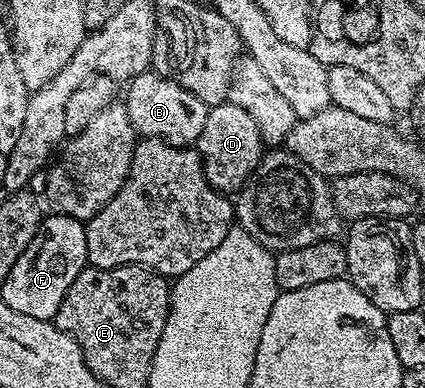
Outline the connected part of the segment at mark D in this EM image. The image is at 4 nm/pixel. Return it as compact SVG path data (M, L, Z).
M228 100L220 106L208 109L205 128L201 128L197 149L203 162L203 178L206 185L220 192L239 192L258 168L260 159L265 154L265 143L253 116L249 116L245 108L237 108L237 104Z

